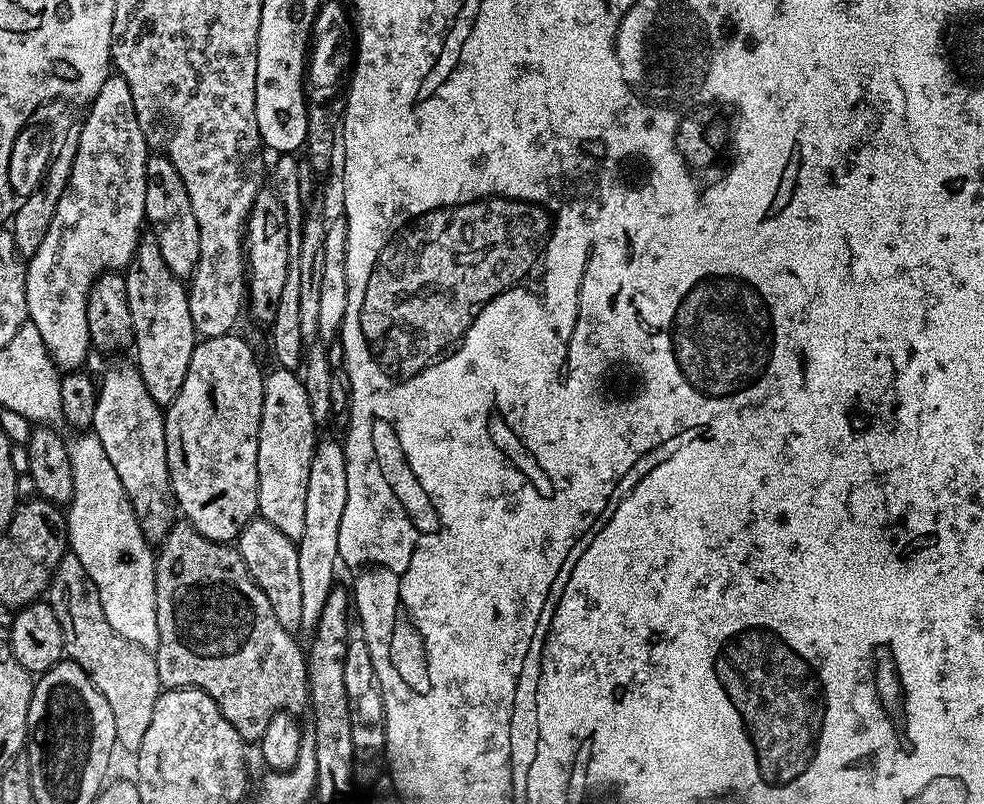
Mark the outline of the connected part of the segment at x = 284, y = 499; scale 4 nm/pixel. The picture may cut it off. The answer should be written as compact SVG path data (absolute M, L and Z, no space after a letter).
M279 366L273 369L273 372L264 372L264 401L258 430L258 516L270 522L270 526L278 526L286 538L298 542L306 523L306 486L310 483L310 462L318 443L318 422L314 414L310 414L310 398L306 398L303 379L293 369Z

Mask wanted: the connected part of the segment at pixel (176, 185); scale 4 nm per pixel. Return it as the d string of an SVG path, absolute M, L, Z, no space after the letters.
M163 154L149 155L146 162L146 210L144 219L149 225L156 224L154 239L162 250L162 258L166 266L181 278L191 277L192 271L198 266L198 218L194 218L194 206L190 206L190 194L186 194L186 182L182 182L182 174L174 170L174 162Z

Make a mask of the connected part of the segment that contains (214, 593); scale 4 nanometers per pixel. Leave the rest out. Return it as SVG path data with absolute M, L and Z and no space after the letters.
M178 520L168 531L164 540L160 542L160 549L156 554L155 570L155 609L157 611L158 623L158 646L156 647L155 665L158 666L159 682L163 689L178 689L184 687L200 688L214 698L216 705L222 710L223 717L226 718L240 737L246 742L258 742L266 732L266 726L270 724L270 718L276 712L287 710L298 711L300 700L307 701L308 697L308 664L307 653L302 644L296 642L297 637L279 625L278 618L275 617L274 608L267 601L266 594L257 583L254 582L245 560L241 558L238 548L223 541L215 541L206 538L191 523L185 520Z

